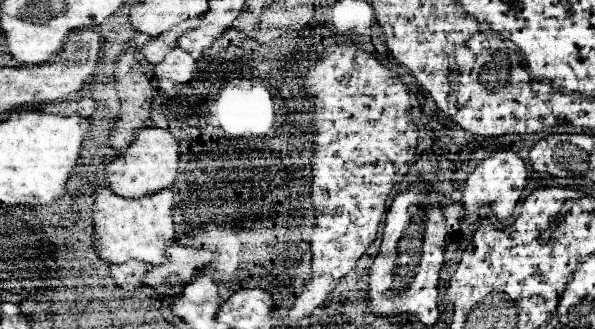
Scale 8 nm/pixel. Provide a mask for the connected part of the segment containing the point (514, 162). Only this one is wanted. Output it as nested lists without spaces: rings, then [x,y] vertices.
[[[498,151],[492,157],[484,159],[474,173],[468,177],[464,187],[464,207],[468,213],[476,213],[480,207],[490,205],[494,209],[494,215],[498,221],[504,221],[512,215],[516,203],[522,197],[522,191],[526,187],[526,165],[514,151]]]

